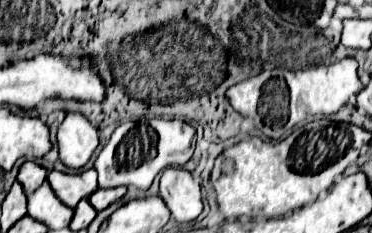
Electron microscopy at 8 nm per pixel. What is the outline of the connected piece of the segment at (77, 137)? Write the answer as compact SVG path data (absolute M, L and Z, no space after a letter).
M69 112L59 126L59 160L69 168L83 168L95 152L97 128L83 116Z

